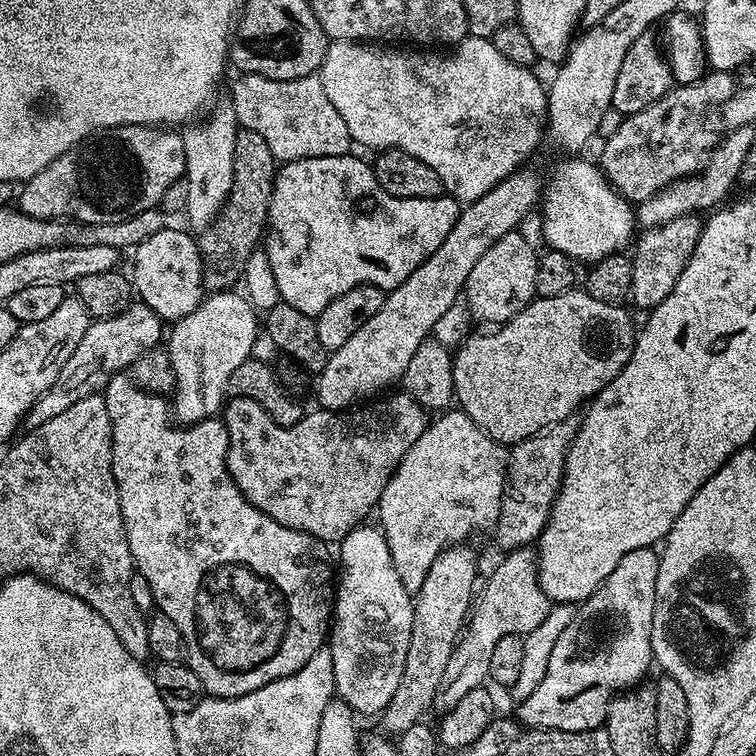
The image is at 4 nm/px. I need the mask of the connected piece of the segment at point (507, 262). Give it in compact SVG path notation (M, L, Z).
M519 230L498 238L498 242L478 258L474 270L470 270L470 278L464 283L462 296L471 319L481 320L484 326L499 326L521 312L536 296L534 274L537 255L537 249L526 243Z

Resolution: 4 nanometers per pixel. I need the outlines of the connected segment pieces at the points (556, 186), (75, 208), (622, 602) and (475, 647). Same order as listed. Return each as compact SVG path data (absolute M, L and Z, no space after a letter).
M568 158L564 160L552 172L548 184L542 188L542 215L544 218L544 244L553 252L566 254L574 262L588 260L595 262L615 256L625 251L624 247L633 239L632 228L634 229L634 208L629 201L625 200L604 177L595 163L588 160L576 160L580 158Z
M124 124L121 128L105 128L75 144L70 151L54 158L46 170L34 174L34 178L23 181L18 192L19 211L39 220L67 218L81 224L105 224L122 222L142 210L157 207L172 183L184 175L183 135L171 136L171 131L161 130L146 124Z
M655 547L630 550L630 554L626 554L626 558L622 558L622 562L618 562L618 566L614 566L614 570L610 570L610 578L606 578L606 582L602 582L602 586L598 586L598 590L594 590L594 594L590 594L590 598L583 601L576 608L576 616L570 622L570 626L566 626L566 630L562 630L562 634L558 637L558 642L554 642L554 650L550 654L550 662L546 666L546 674L542 678L542 682L538 682L538 686L534 686L534 694L530 694L526 699L519 701L520 716L518 715L518 720L525 729L549 728L550 730L566 730L567 732L582 732L585 734L595 733L608 716L608 707L612 699L622 692L627 692L629 688L637 687L643 681L640 679L647 674L648 667L653 667L654 664L650 630L654 618L654 598L656 597L659 565L660 558Z
M531 547L513 548L505 556L508 557L489 574L488 581L485 584L483 581L469 611L464 631L461 632L460 639L456 641L454 650L450 654L450 662L446 662L446 670L442 673L440 689L437 690L436 696L432 700L432 708L435 711L438 710L437 713L443 714L450 711L454 706L458 706L458 701L465 694L470 694L470 690L481 687L488 680L490 658L498 638L506 638L506 634L524 636L530 630L534 630L534 626L542 626L542 618L546 618L550 601L538 582L538 574L536 573L538 567L537 553Z

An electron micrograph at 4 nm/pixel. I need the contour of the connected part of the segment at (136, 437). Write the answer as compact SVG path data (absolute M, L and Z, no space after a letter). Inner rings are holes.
M121 374L110 378L103 390L106 402L106 414L110 414L112 423L112 473L118 486L118 498L122 510L122 522L126 530L126 542L130 546L132 563L135 571L150 584L153 592L155 607L174 626L178 626L180 641L184 644L183 659L190 670L198 674L198 682L202 682L205 693L217 700L229 700L242 694L250 694L278 678L286 678L294 674L322 647L325 647L326 637L330 632L330 621L334 607L334 568L328 565L328 552L323 543L314 539L302 530L290 530L282 526L282 522L274 522L262 510L258 510L238 490L230 478L226 466L228 453L228 435L223 419L213 418L197 424L181 426L174 422L170 415L170 404L165 397L143 392L131 378L131 375Z

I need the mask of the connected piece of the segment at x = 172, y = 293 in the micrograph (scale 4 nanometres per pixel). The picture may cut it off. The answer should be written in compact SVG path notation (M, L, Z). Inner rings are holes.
M166 226L158 230L158 234L150 234L150 238L143 240L131 253L130 283L135 295L139 303L150 306L164 322L186 318L206 295L200 245L191 231L181 228Z

